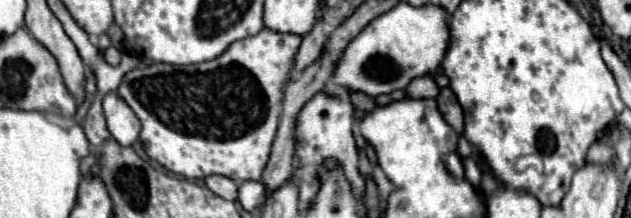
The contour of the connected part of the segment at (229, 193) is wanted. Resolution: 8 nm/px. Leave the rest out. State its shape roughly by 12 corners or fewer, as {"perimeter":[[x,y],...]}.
{"perimeter":[[210,175],[204,185],[216,195],[236,201],[238,185],[222,175]]}

